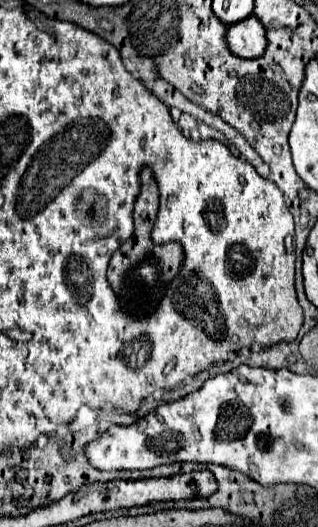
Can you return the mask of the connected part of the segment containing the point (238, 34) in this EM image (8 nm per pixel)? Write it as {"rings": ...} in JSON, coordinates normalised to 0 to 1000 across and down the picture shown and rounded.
{"rings":[[[805,30],[742,42],[742,49],[711,53],[711,80],[730,102],[761,110],[811,110],[836,91],[830,49]]]}

